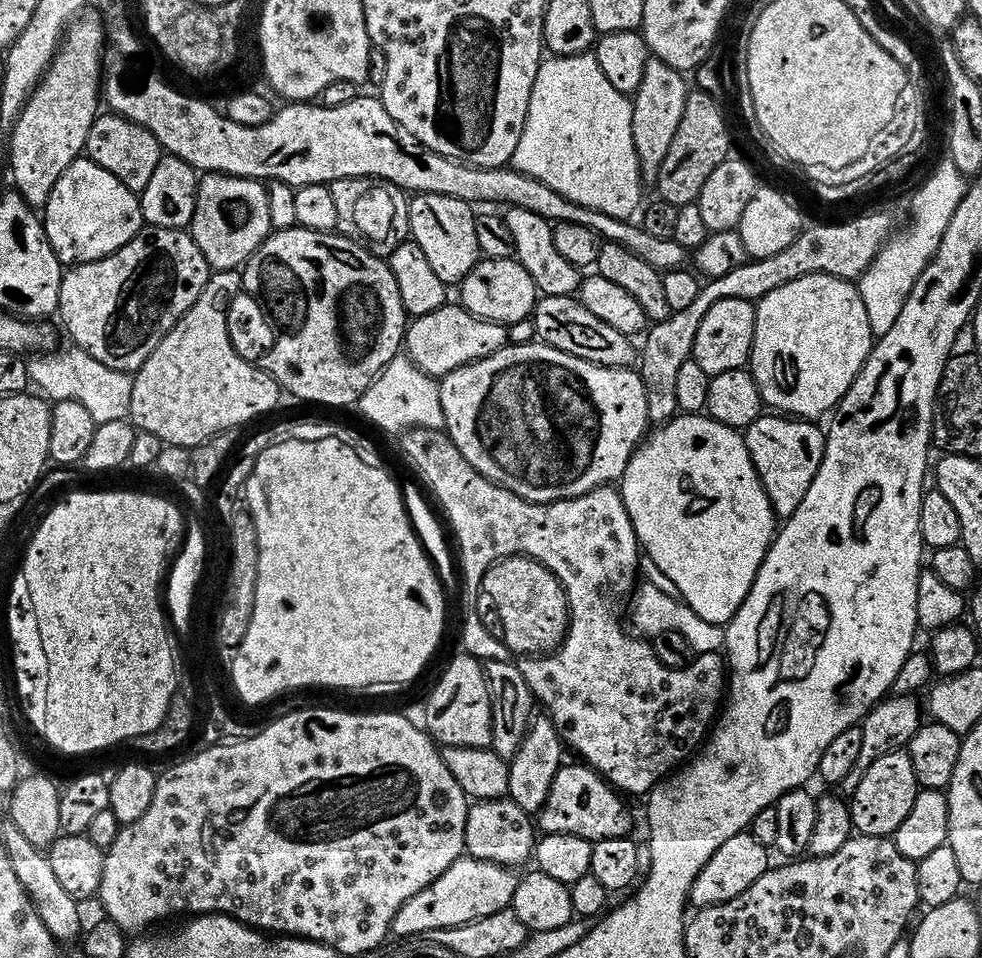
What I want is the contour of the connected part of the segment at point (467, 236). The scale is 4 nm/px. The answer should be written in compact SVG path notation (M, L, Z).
M421 192L408 202L408 230L410 239L426 254L430 267L446 286L459 285L460 279L476 265L482 253L478 233L474 230L477 213L473 205L442 194Z

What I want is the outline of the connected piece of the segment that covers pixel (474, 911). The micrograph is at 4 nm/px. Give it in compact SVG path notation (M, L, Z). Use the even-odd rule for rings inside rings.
M467 854L459 856L426 890L418 890L414 898L400 907L398 914L394 914L391 935L412 936L415 932L423 934L446 926L462 926L462 922L474 922L474 918L486 918L486 914L511 905L517 879L513 869Z

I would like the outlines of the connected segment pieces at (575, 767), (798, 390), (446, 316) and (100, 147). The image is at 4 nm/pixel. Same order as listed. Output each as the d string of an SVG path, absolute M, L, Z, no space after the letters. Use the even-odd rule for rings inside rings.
M561 763L554 782L550 782L550 794L546 794L546 802L538 813L539 831L574 834L590 841L629 835L633 831L632 816L624 805L625 797L587 764L568 763Z
M815 272L794 278L794 282L778 286L778 290L770 290L770 294L755 301L755 306L750 371L765 405L792 418L820 418L816 416L831 413L846 390L850 390L874 343L859 287L851 280Z
M445 302L438 310L430 310L430 314L415 317L404 329L402 345L406 355L430 377L439 378L450 374L450 370L458 370L458 366L466 366L470 362L478 362L508 343L508 329L498 322L490 322L470 314L456 302Z
M108 110L97 115L96 121L90 126L90 134L86 134L86 146L84 152L87 159L98 162L102 170L110 170L122 186L126 186L130 191L139 193L146 190L146 182L154 175L154 166L158 166L162 155L162 149L158 138L150 134L142 126L138 126L125 116L118 116L115 112Z

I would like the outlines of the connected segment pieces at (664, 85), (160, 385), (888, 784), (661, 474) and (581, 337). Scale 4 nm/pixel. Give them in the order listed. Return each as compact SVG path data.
M650 58L646 62L646 74L642 74L642 86L638 86L631 97L634 150L640 163L640 178L645 185L655 185L658 170L666 158L666 150L674 139L674 130L678 130L678 122L682 122L682 110L690 91L689 85L684 85L684 80L685 77L676 68Z
M216 270L211 273L204 287L204 293L182 314L182 318L154 346L150 358L132 376L133 390L128 415L131 423L139 430L150 430L158 434L165 445L177 444L193 449L202 441L210 439L227 428L239 429L240 424L268 412L282 397L282 389L263 367L246 361L237 354L227 334L227 306L225 294L241 291L242 276L236 270Z
M907 751L883 753L862 774L858 786L850 794L852 826L862 836L895 837L898 826L910 814L918 785L914 778L914 766L910 766Z
M677 414L667 424L653 427L637 444L636 449L632 451L632 457L628 459L623 476L618 481L618 491L628 511L630 522L634 526L636 542L640 545L643 555L652 560L658 566L658 570L674 582L680 591L679 599L685 602L694 614L699 618L704 618L706 622L721 626L727 625L732 615L738 610L738 606L742 606L742 602L756 577L756 571L768 553L773 535L778 528L778 517L772 511L772 504L768 501L764 484L758 478L754 462L746 450L743 435L737 429L726 426L707 414Z
M575 295L540 296L530 319L534 322L536 340L539 343L554 346L566 354L574 354L574 358L611 368L627 368L633 363L634 344L629 336L602 322L602 318L590 314L590 310L586 310L586 306L582 306Z

